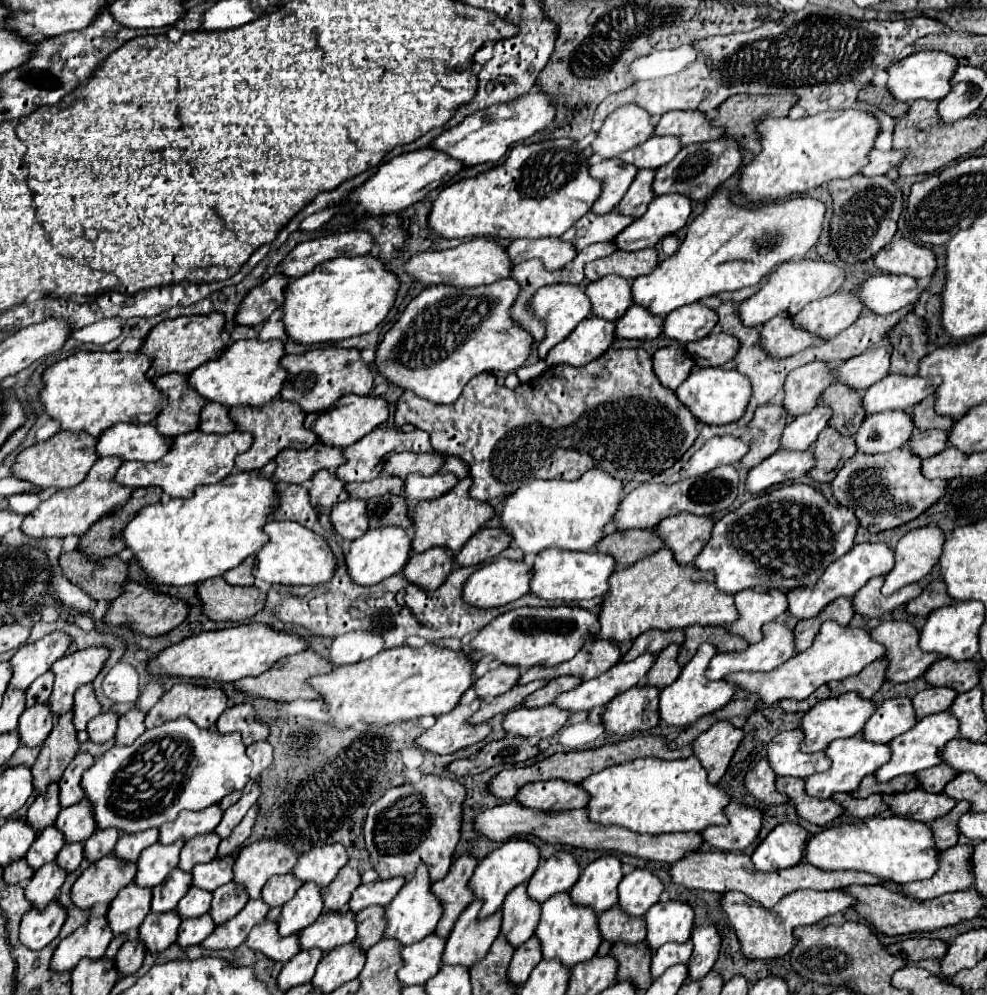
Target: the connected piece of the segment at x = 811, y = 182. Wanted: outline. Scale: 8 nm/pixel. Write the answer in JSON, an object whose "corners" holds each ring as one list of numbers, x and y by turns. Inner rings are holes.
{"corners":[[837,109,801,119,769,119,759,125,763,151,743,169,741,193,749,203,765,203,805,193,833,179,857,175,879,135,879,121,871,111]]}

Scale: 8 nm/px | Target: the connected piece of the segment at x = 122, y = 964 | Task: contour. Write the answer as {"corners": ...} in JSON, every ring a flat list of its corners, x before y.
{"corners":[[129,939,123,943,123,947,119,949,117,957,115,957,115,963,117,963,117,969,123,973,123,975,131,975,135,973,141,963,143,963,143,957,145,957,145,945,139,941,139,939]]}

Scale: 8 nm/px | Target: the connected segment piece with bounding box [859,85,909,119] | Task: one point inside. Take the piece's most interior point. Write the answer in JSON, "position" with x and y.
{"position":[874,95]}

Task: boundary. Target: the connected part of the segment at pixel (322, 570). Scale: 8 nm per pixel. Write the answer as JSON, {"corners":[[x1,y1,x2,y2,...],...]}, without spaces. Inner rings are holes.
{"corners":[[269,521,265,533,269,535,269,543,259,549,257,565,253,569,255,579,263,579,271,585,319,585,333,577,337,569,337,557,333,555,327,541,313,533,311,529,293,523,293,521]]}

